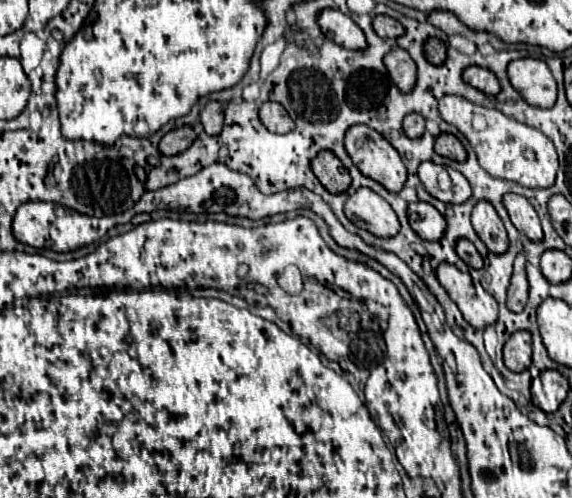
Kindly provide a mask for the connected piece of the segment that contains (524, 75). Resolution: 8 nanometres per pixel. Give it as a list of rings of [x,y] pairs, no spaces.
[[[516,59],[508,65],[512,87],[534,107],[552,107],[556,103],[556,81],[542,59]]]

